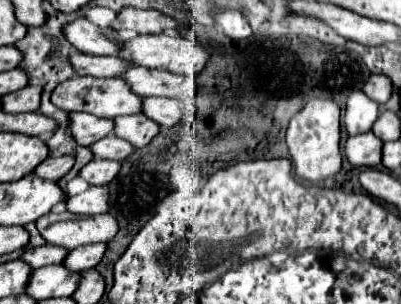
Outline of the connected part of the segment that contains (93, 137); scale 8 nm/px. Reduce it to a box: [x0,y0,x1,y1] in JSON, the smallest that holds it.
[70,112,114,146]

